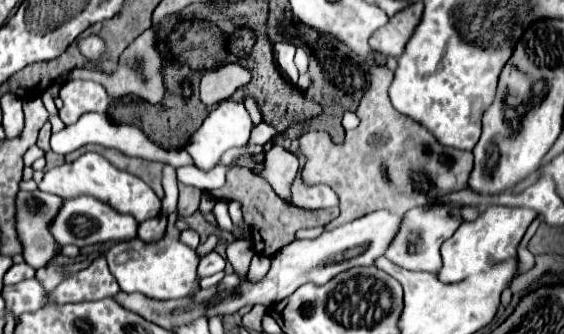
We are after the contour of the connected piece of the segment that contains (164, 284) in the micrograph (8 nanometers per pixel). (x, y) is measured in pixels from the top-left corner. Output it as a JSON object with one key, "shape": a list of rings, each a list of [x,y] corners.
{"shape":[[[172,213],[167,217],[167,233],[163,239],[155,243],[145,243],[141,239],[131,239],[131,241],[121,241],[111,245],[107,251],[107,261],[113,277],[117,279],[121,291],[125,293],[145,293],[151,299],[183,299],[191,293],[193,283],[197,279],[197,253],[187,247],[179,235],[181,231],[175,227],[178,218],[177,213]]]}

